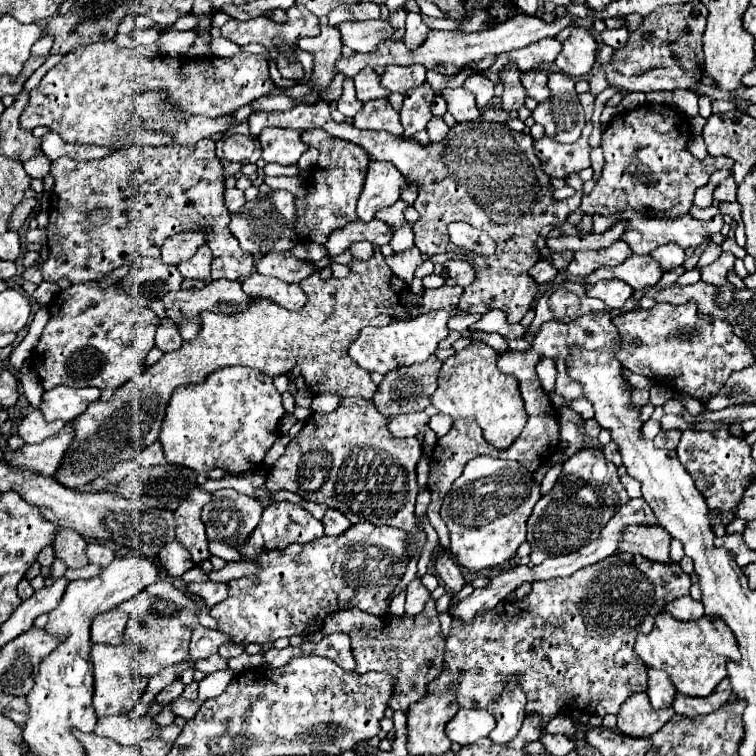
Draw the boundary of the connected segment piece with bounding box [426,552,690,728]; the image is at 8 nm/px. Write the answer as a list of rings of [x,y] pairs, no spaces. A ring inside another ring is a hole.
[[[630,552],[612,554],[592,566],[580,568],[568,578],[534,582],[532,592],[522,600],[502,600],[466,626],[452,622],[442,672],[428,684],[426,694],[442,694],[450,688],[460,708],[486,708],[502,696],[510,676],[516,676],[528,696],[526,716],[540,716],[542,728],[564,708],[598,716],[618,714],[626,698],[648,688],[648,668],[634,654],[636,636],[648,634],[664,606],[688,592],[690,576],[678,564],[652,562]]]

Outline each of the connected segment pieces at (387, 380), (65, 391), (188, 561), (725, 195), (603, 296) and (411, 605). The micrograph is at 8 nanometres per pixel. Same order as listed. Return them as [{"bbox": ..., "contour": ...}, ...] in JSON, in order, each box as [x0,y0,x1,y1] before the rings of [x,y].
[{"bbox":[374,354,440,416],"contour":[[[432,354],[426,362],[420,364],[412,364],[412,366],[402,366],[394,372],[388,372],[384,376],[384,382],[378,386],[376,394],[374,394],[374,404],[376,408],[384,414],[384,416],[392,416],[392,414],[408,414],[408,412],[420,412],[430,404],[430,396],[436,388],[436,380],[438,380],[438,372],[440,372],[440,358],[436,354]]]},{"bbox":[40,386,100,422],"contour":[[[56,386],[52,390],[46,390],[42,396],[40,412],[48,422],[62,418],[66,422],[72,422],[78,418],[90,402],[100,398],[98,388],[70,388],[70,386]]]},{"bbox":[158,540,194,578],"contour":[[[176,540],[166,544],[166,548],[162,548],[158,560],[166,568],[166,574],[170,578],[180,578],[184,572],[194,568],[190,552],[186,552],[186,548],[182,548],[182,544],[178,544]]]},{"bbox":[714,176,736,202],"contour":[[[728,176],[724,182],[720,182],[716,186],[714,200],[718,200],[718,202],[734,202],[736,200],[736,182],[734,182],[734,176]]]},{"bbox":[586,278,632,310],"contour":[[[612,278],[612,280],[602,280],[594,286],[586,286],[586,294],[588,296],[594,296],[594,298],[600,298],[608,308],[616,308],[620,310],[624,306],[624,302],[632,296],[632,288],[628,284],[624,284],[622,280],[618,278]]]},{"bbox":[406,580,430,616],"contour":[[[414,580],[408,584],[408,598],[406,598],[406,612],[410,616],[416,616],[424,610],[424,604],[430,600],[430,592],[428,588],[420,582],[420,580]]]}]

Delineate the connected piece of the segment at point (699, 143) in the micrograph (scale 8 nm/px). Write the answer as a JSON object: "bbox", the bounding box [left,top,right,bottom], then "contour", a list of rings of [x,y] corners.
{"bbox":[688,136,707,160],"contour":[[[695,136],[688,145],[691,154],[699,160],[704,159],[707,155],[707,149],[702,136]]]}

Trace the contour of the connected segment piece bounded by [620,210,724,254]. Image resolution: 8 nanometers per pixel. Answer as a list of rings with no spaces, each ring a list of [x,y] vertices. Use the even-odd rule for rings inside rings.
[[[626,210],[620,218],[626,218],[628,220],[628,226],[626,226],[626,232],[622,236],[622,240],[632,248],[632,252],[638,252],[638,254],[650,254],[654,248],[662,246],[662,244],[668,244],[668,242],[674,242],[682,248],[696,248],[706,236],[712,236],[714,232],[720,232],[722,226],[724,226],[724,220],[722,220],[722,214],[714,216],[712,220],[708,222],[700,222],[700,220],[694,220],[690,214],[686,216],[680,216],[680,218],[664,218],[664,220],[658,220],[658,218],[646,218],[646,216],[640,216],[638,212],[634,210]]]

